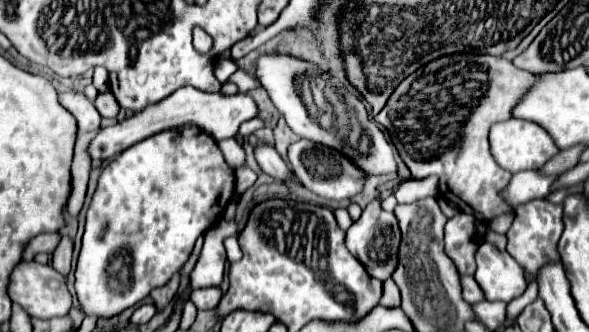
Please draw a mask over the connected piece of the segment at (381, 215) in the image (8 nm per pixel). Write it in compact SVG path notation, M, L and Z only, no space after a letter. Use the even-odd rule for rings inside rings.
M373 200L371 204L367 204L367 208L363 210L361 218L357 222L351 224L351 228L347 230L347 250L365 266L367 274L379 280L385 280L391 276L391 270L395 270L395 254L399 250L399 224L393 212L385 212L381 208L381 204L377 200Z

